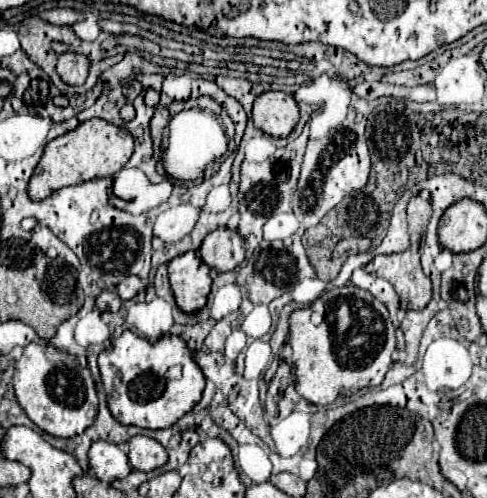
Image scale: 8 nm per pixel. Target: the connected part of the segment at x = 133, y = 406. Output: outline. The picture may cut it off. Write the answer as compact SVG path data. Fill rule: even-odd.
M126 330L98 356L98 366L112 416L120 424L148 430L170 428L174 422L178 422L200 402L206 384L202 370L192 360L188 344L180 336L164 336L158 342L150 342ZM172 366L182 368L180 380L166 378L166 372Z

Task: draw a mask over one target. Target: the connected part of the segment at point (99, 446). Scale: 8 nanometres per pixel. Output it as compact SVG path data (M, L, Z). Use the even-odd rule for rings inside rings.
M106 440L94 442L90 446L88 458L90 458L90 468L102 482L114 482L126 478L132 472L126 452L122 452L116 444Z

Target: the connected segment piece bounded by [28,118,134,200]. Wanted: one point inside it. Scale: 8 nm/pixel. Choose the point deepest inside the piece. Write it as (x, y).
(96, 149)

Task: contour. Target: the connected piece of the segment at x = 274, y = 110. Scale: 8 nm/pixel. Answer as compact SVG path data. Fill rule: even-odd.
M264 92L254 100L252 120L264 134L286 138L298 124L298 104L288 92Z

